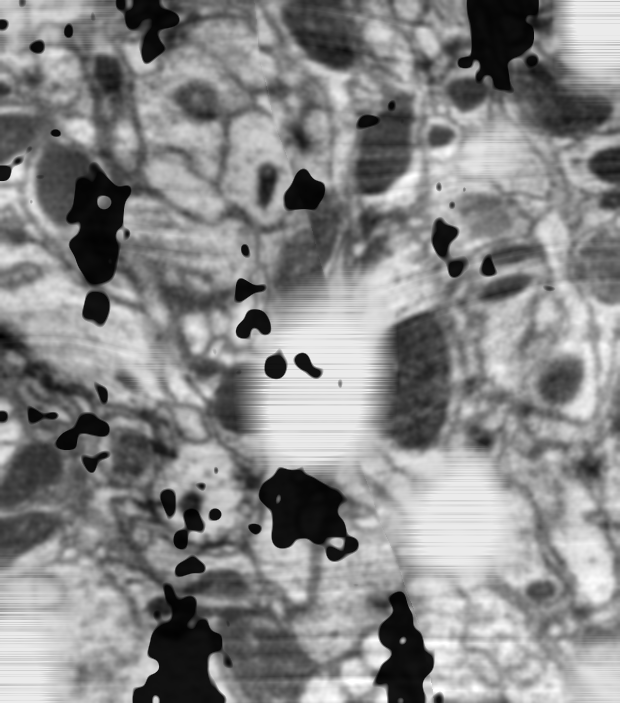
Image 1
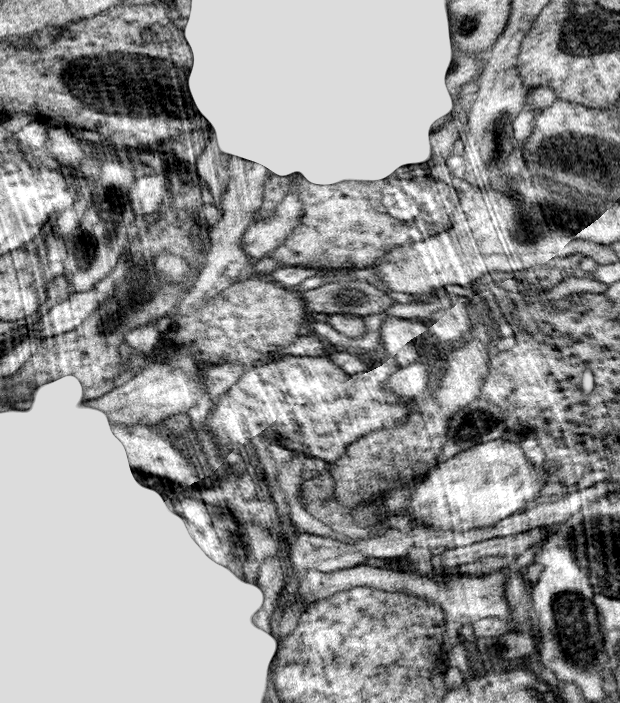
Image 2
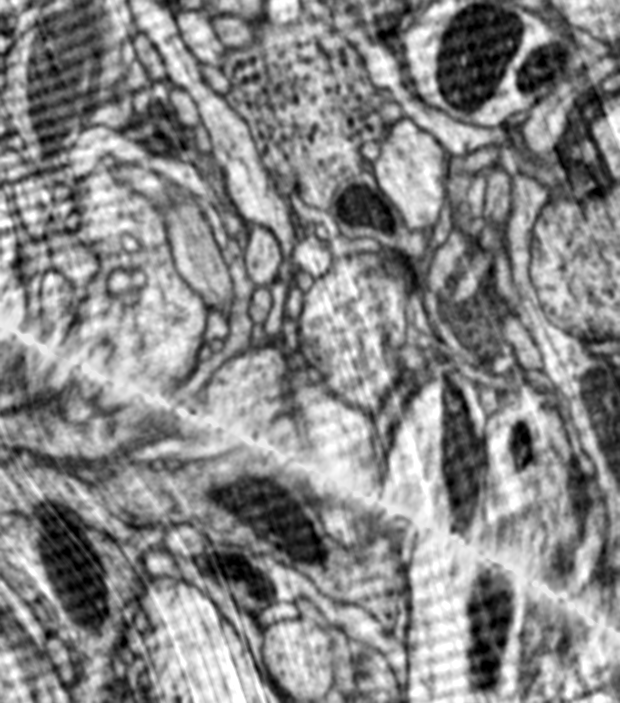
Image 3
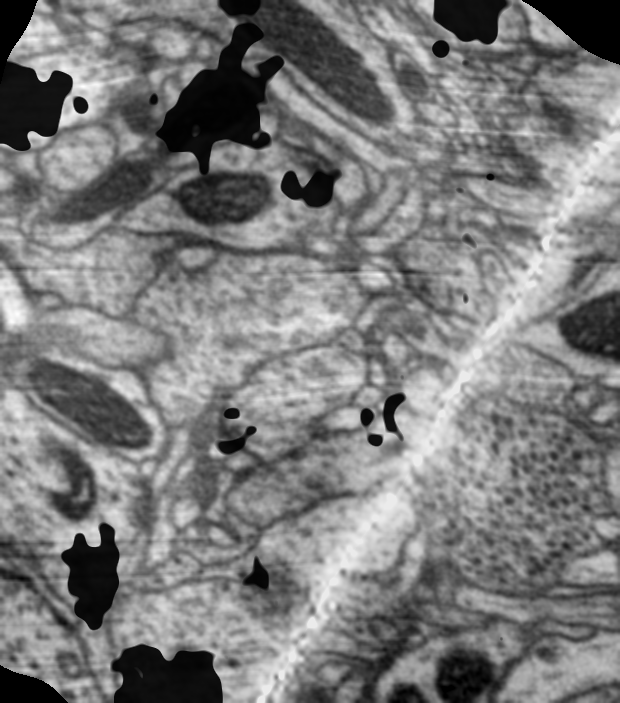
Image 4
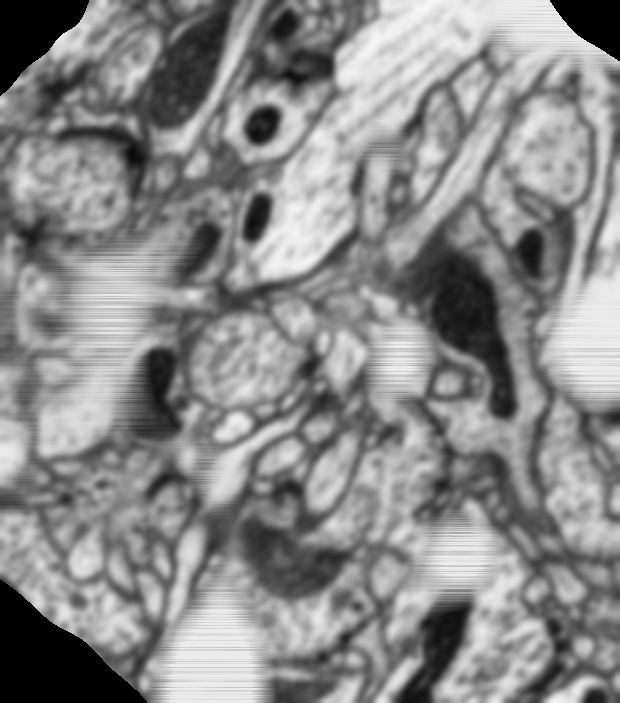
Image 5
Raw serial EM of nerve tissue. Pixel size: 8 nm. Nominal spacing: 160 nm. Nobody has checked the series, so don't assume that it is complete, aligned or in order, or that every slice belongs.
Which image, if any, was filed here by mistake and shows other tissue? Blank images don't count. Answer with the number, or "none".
1

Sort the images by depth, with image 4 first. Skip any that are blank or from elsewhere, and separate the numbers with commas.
4, 2, 3, 5

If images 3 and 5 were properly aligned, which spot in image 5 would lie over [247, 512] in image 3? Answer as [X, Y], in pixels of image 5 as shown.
[476, 310]

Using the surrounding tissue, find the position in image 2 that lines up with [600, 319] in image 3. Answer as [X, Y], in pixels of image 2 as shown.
[306, 654]

